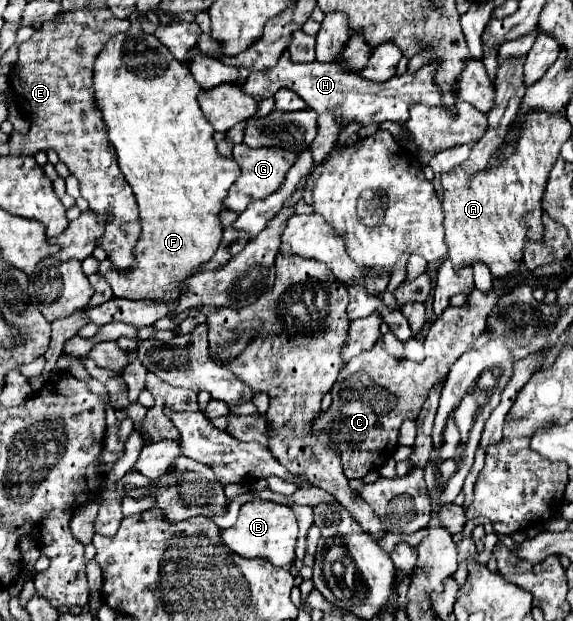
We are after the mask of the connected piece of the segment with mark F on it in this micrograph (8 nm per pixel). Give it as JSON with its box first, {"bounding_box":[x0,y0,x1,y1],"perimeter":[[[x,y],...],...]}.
{"bounding_box":[94,19,240,307],"perimeter":[[[142,19],[132,23],[126,33],[110,39],[94,63],[96,101],[104,115],[110,143],[116,147],[118,165],[134,189],[142,221],[142,233],[134,247],[134,267],[118,273],[110,261],[102,261],[98,273],[106,277],[116,297],[162,301],[174,307],[176,299],[180,299],[178,295],[184,291],[184,281],[198,273],[200,265],[208,263],[222,243],[224,227],[218,215],[224,209],[228,189],[240,175],[240,167],[234,159],[218,155],[216,141],[212,139],[214,129],[198,107],[196,95],[200,85],[194,81],[190,69],[176,61],[154,35],[142,33],[140,23]]]}

